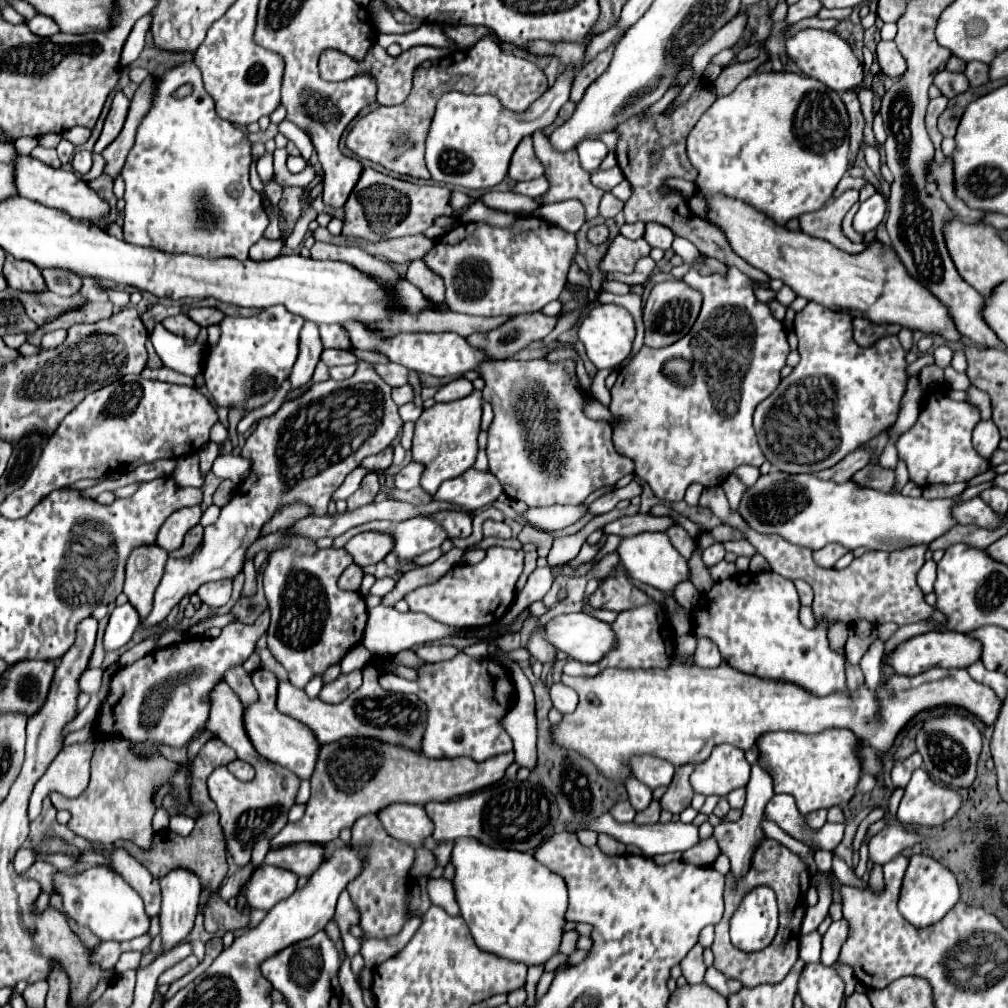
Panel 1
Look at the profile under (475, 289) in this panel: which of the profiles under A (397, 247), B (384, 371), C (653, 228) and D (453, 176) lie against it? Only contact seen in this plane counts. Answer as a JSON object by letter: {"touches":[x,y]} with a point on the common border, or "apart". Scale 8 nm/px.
{"A":{"touches":[429,251]},"B":"apart","C":"apart","D":"apart"}

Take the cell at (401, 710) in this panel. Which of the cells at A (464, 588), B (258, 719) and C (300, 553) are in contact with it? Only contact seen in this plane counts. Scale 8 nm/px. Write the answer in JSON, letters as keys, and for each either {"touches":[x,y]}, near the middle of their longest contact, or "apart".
{"A":"apart","B":{"touches":[295,717]},"C":{"touches":[294,686]}}

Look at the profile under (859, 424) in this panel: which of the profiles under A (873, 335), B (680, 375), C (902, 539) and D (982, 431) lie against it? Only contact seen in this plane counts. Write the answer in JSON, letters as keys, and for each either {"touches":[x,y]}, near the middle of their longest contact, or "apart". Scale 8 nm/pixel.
{"A":{"touches":[869,345]},"B":{"touches":[753,425]},"C":{"touches":[792,473]},"D":"apart"}

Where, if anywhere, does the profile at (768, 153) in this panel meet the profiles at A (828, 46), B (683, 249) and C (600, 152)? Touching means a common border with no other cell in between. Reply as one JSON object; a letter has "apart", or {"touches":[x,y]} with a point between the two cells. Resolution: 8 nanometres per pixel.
{"A":{"touches":[820,81]},"B":"apart","C":"apart"}

